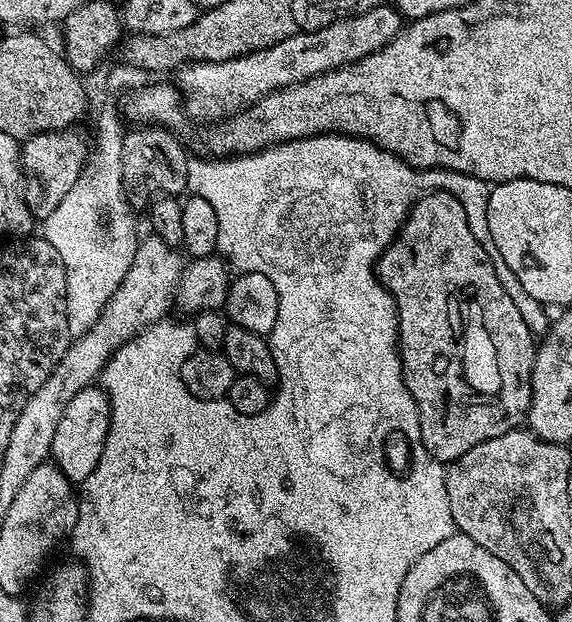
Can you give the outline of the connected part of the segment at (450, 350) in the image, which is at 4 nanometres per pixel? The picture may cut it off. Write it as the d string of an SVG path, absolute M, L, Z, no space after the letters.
M431 189L420 195L407 215L406 224L399 230L390 248L380 255L377 264L377 271L381 276L383 286L395 298L395 310L399 316L397 336L399 358L403 361L403 378L407 381L409 393L415 396L415 404L419 410L423 444L427 452L444 465L452 463L454 459L459 459L469 449L481 445L487 439L501 437L505 433L516 430L522 424L519 422L528 418L527 410L531 404L531 374L537 346L537 339L530 325L522 319L512 298L501 287L497 273L494 272L494 261L488 257L486 246L480 245L474 231L471 230L467 222L467 214L463 211L462 198L451 195L454 194L443 189Z

